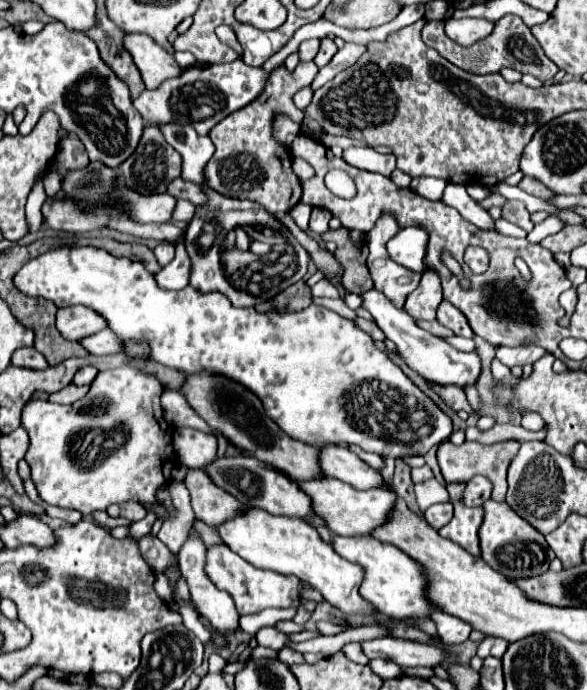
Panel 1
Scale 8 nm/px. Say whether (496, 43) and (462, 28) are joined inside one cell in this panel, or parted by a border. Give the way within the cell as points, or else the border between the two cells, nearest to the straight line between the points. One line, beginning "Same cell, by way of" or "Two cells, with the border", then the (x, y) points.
Two cells, with the border (443, 20), (445, 22), (445, 34), (464, 47), (473, 45), (476, 41), (491, 35), (495, 24)

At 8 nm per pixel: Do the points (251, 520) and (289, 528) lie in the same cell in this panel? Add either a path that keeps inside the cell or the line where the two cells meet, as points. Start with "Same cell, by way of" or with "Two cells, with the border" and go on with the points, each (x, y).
Same cell, by way of (270, 521)

